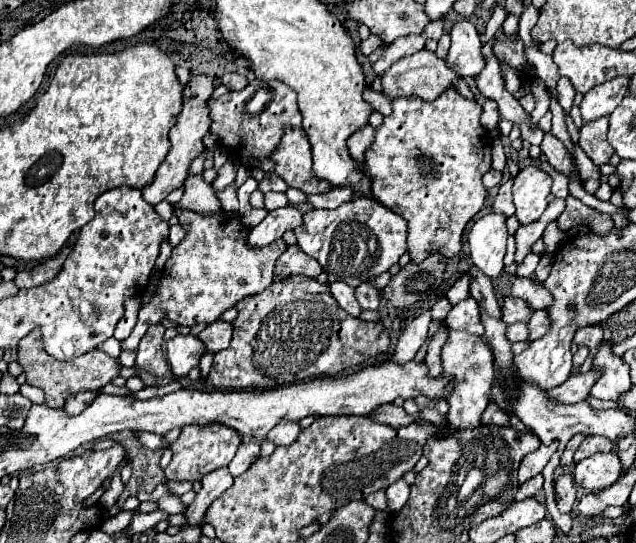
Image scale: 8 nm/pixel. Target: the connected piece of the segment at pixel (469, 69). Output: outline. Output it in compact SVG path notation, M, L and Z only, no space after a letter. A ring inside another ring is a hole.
M461 20L453 26L447 64L453 66L463 78L477 76L483 70L485 56L481 54L481 36L469 20Z

